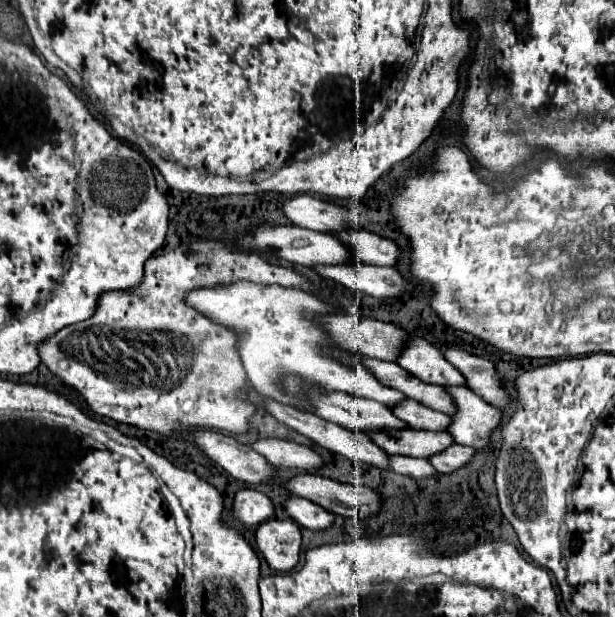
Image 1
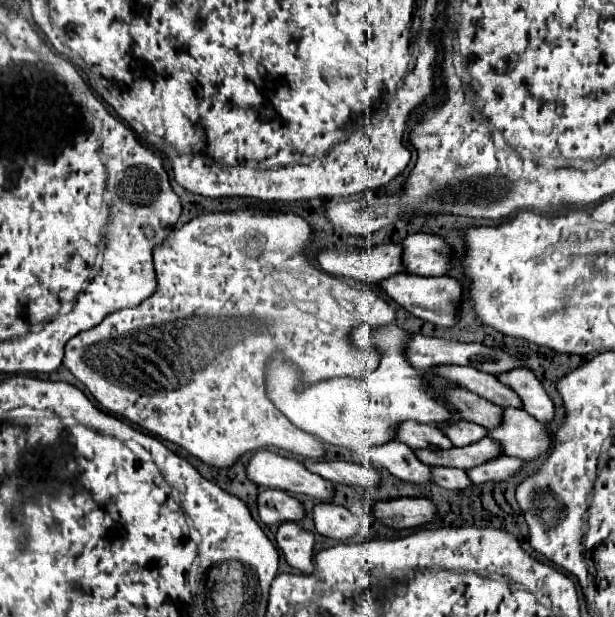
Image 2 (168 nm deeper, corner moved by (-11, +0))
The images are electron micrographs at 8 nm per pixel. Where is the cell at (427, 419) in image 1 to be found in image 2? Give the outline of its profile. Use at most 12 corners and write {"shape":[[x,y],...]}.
{"shape":[[458,420],[442,424],[442,432],[454,446],[484,438],[486,428]]}

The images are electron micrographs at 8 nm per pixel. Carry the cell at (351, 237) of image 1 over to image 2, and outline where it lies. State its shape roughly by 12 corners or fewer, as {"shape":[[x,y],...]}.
{"shape":[[432,234],[402,242],[406,272],[442,276],[450,266],[448,244]]}

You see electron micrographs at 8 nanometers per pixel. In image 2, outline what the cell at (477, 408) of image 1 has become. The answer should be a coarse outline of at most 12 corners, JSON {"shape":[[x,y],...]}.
{"shape":[[514,406],[488,430],[506,456],[532,460],[550,446],[546,426]]}

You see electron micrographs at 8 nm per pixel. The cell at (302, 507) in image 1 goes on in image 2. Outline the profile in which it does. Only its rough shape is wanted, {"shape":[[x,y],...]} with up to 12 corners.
{"shape":[[316,504],[316,532],[332,540],[348,540],[358,520],[348,508]]}

